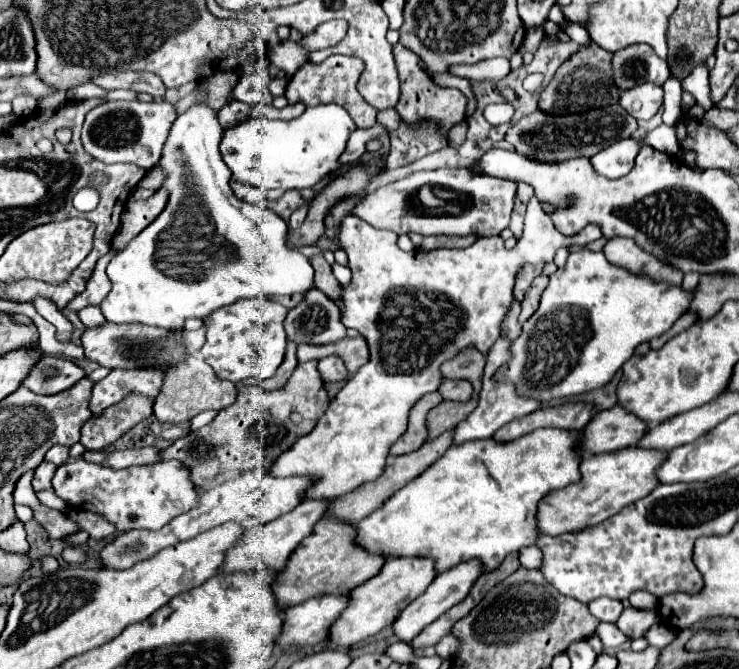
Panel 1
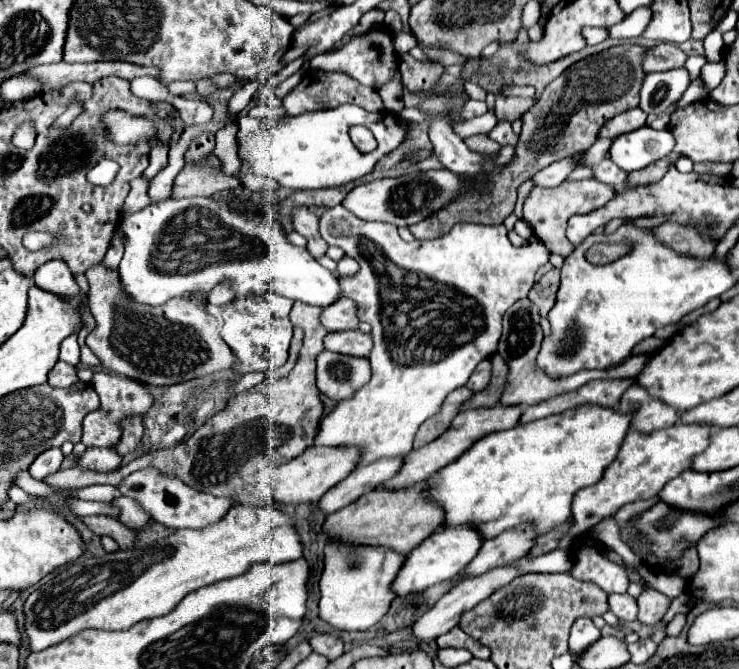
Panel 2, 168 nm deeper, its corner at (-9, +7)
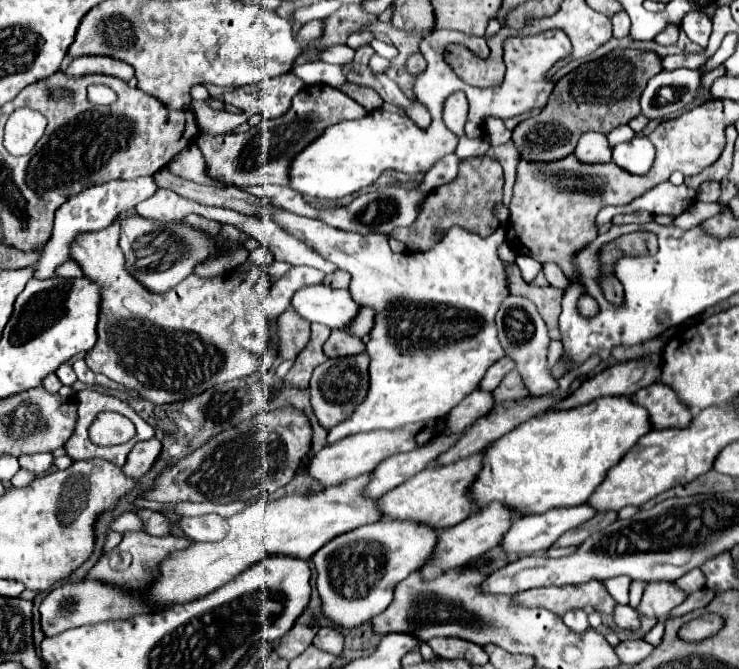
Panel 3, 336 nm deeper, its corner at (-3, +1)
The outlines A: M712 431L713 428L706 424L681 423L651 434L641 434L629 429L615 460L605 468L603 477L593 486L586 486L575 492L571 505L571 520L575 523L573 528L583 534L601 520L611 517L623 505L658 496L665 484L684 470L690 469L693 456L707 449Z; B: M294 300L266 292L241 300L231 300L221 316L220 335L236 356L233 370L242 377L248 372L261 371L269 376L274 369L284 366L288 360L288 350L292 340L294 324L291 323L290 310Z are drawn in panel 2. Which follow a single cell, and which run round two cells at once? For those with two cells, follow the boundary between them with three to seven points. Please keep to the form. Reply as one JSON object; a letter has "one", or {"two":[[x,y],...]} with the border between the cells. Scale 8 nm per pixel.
{"A":"one","B":"one"}

